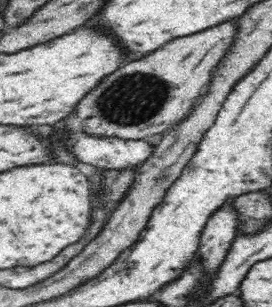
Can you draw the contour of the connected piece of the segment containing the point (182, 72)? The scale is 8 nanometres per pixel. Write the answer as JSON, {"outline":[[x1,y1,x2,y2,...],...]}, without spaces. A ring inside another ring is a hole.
{"outline":[[237,18,230,19,228,24,172,40,170,44,158,48,158,52,118,67,106,75,76,106,83,131,98,137,142,140,146,136,162,134,174,128,190,114,205,93,214,68,226,55,236,30]]}

